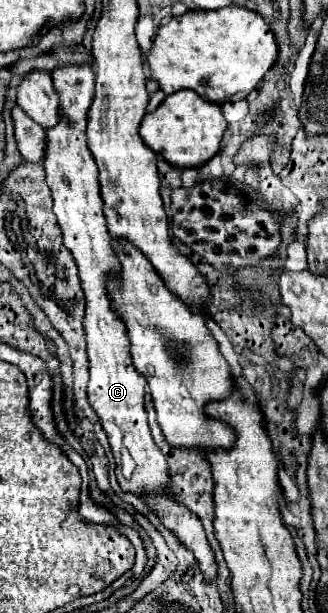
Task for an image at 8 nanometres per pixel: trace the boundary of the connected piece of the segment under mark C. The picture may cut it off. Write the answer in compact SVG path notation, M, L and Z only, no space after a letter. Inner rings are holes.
M92 65L56 69L56 77L52 77L52 81L60 95L60 111L64 113L64 119L56 127L46 131L48 153L44 157L44 169L46 169L48 187L54 197L54 213L64 233L64 245L70 249L78 265L78 277L86 295L84 329L86 329L88 359L90 359L88 399L94 411L98 413L104 431L108 433L110 447L118 463L116 477L120 487L124 491L134 491L142 495L144 501L148 501L154 507L156 515L164 521L164 525L176 533L176 537L184 543L186 549L194 553L206 581L212 581L216 575L216 559L212 547L206 541L206 533L202 529L200 519L190 509L184 509L184 505L172 501L172 497L164 493L164 489L168 487L168 465L166 465L166 457L154 445L146 421L146 409L144 409L146 379L144 375L136 373L136 369L132 367L128 331L120 315L112 309L112 299L108 293L108 277L110 275L116 277L120 273L120 261L112 251L110 245L112 237L106 229L104 213L102 213L98 167L86 145L86 115L94 99ZM120 449L122 469L120 469Z

